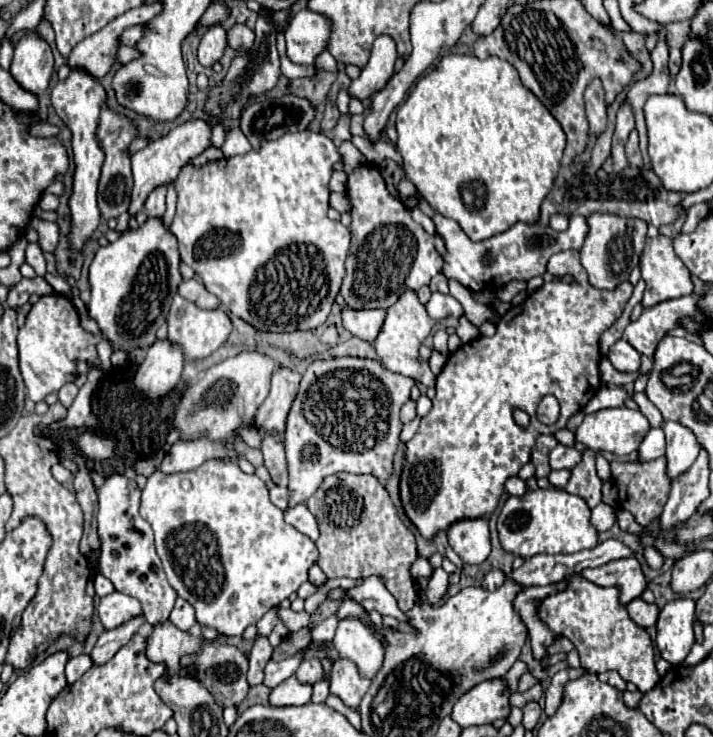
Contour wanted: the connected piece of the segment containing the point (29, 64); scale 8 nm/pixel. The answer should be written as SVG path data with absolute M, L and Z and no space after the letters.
M25 33L15 45L11 75L19 85L35 95L43 95L55 71L53 51L39 33Z

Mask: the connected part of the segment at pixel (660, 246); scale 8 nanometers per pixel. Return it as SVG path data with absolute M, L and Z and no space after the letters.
M665 235L647 239L641 255L641 277L647 283L641 301L643 307L693 293L691 273L675 255L673 239Z

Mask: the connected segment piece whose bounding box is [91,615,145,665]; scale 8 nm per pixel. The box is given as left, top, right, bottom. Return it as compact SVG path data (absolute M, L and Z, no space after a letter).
M137 615L133 619L129 619L127 623L111 629L111 631L103 631L101 637L97 639L93 651L91 651L91 659L101 665L103 661L109 661L123 645L127 645L131 641L131 637L139 631L139 627L145 623L143 615Z

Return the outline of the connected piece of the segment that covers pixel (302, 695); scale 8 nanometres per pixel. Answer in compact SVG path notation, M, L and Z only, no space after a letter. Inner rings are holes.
M291 675L289 679L285 679L281 685L277 685L271 695L269 695L269 703L275 707L281 705L305 705L311 701L311 691L313 687L307 683L297 681L295 675Z

